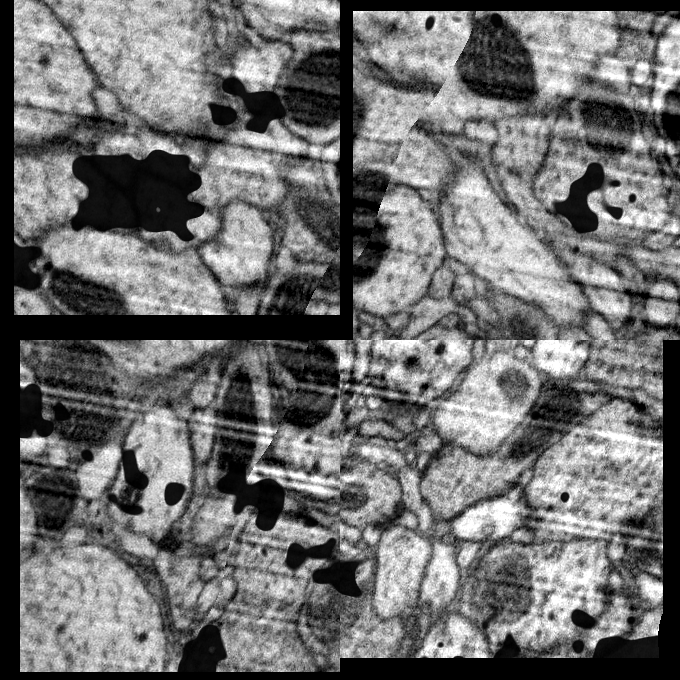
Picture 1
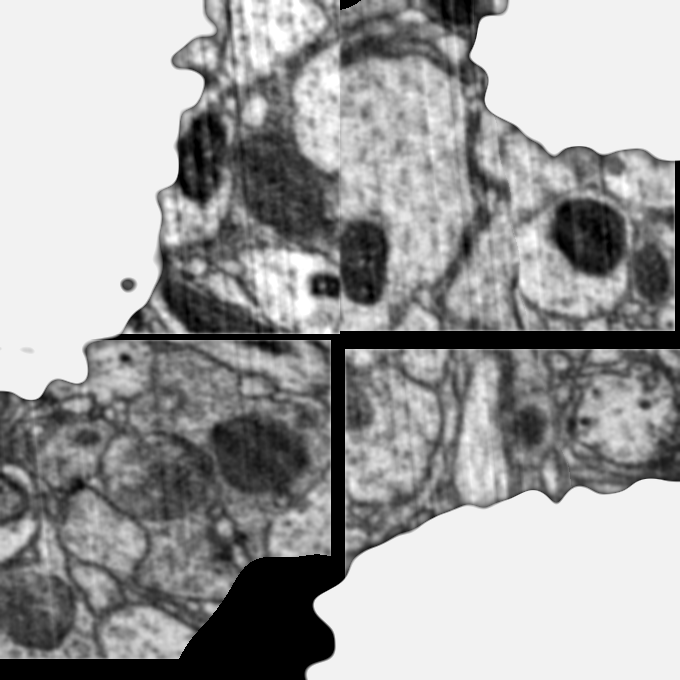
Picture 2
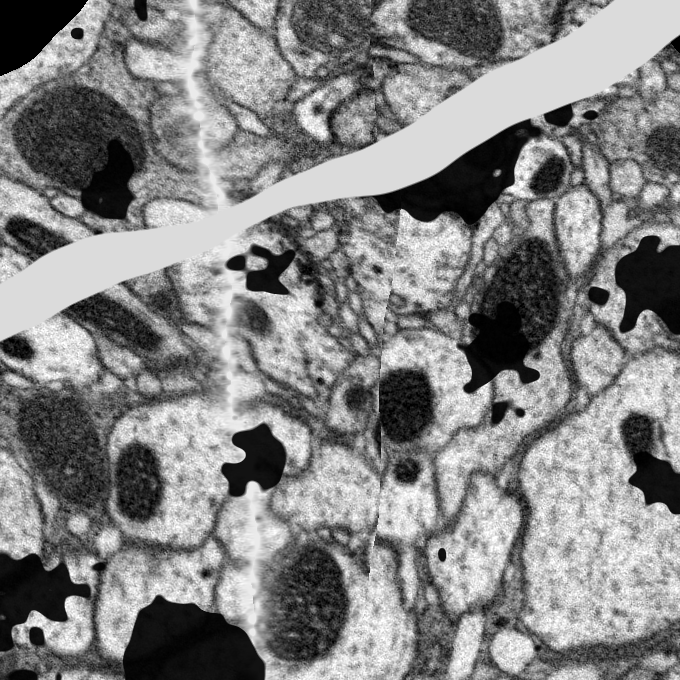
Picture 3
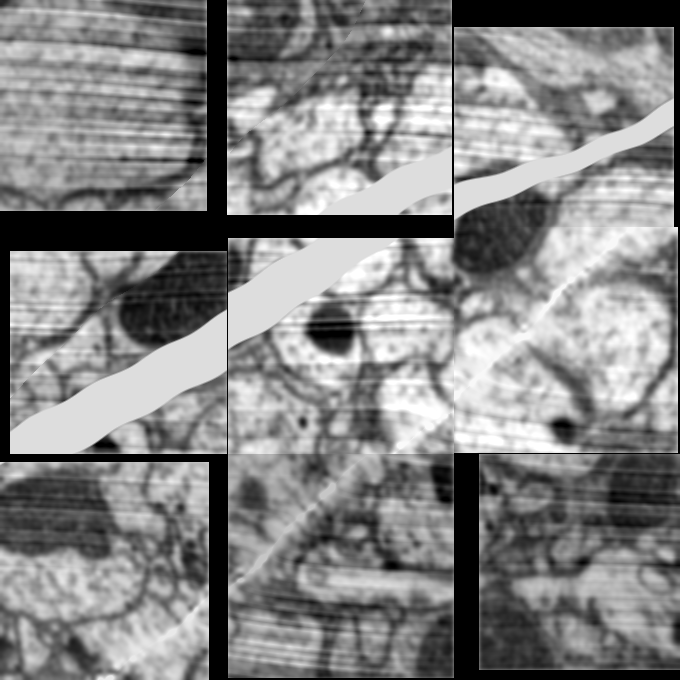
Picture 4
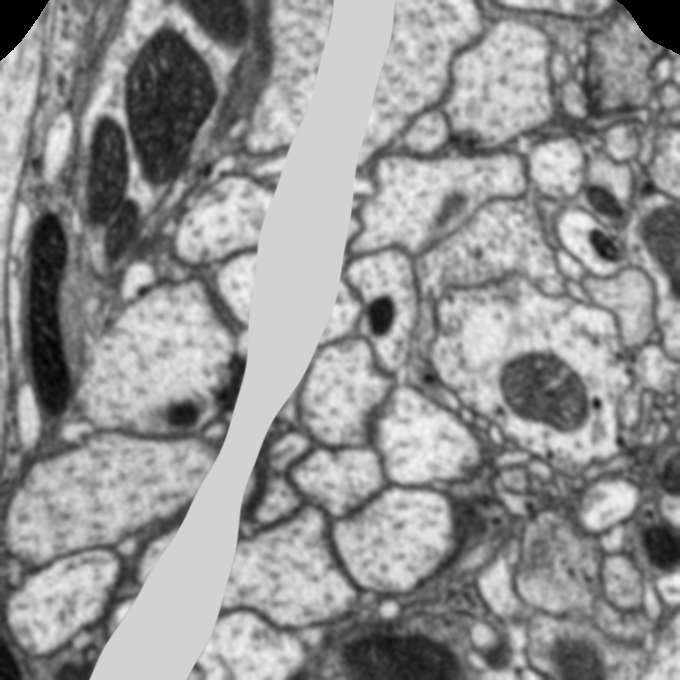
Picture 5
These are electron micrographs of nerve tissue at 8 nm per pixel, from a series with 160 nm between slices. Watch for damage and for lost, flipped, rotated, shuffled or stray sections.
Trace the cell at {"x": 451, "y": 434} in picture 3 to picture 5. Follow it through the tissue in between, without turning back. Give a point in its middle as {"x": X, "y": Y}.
{"x": 386, "y": 282}

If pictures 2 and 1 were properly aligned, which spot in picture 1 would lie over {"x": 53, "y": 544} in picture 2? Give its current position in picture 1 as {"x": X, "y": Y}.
{"x": 440, "y": 559}

